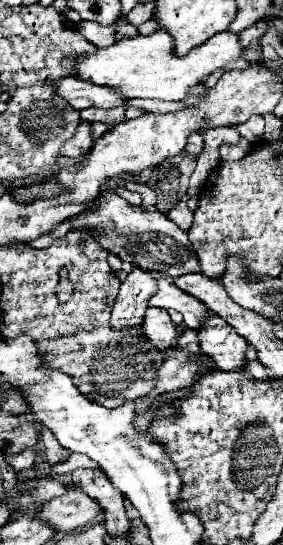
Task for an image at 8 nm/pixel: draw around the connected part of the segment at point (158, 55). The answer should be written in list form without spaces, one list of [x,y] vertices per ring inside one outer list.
[[[157,28],[151,36],[135,36],[121,42],[115,42],[111,48],[99,50],[93,56],[85,56],[77,64],[77,76],[81,80],[99,84],[99,86],[115,86],[121,90],[125,98],[157,98],[157,100],[185,100],[191,96],[191,90],[199,86],[209,74],[217,68],[223,68],[229,62],[243,58],[245,48],[239,44],[239,34],[221,32],[193,48],[185,56],[175,56],[173,52],[173,36],[163,34]]]

